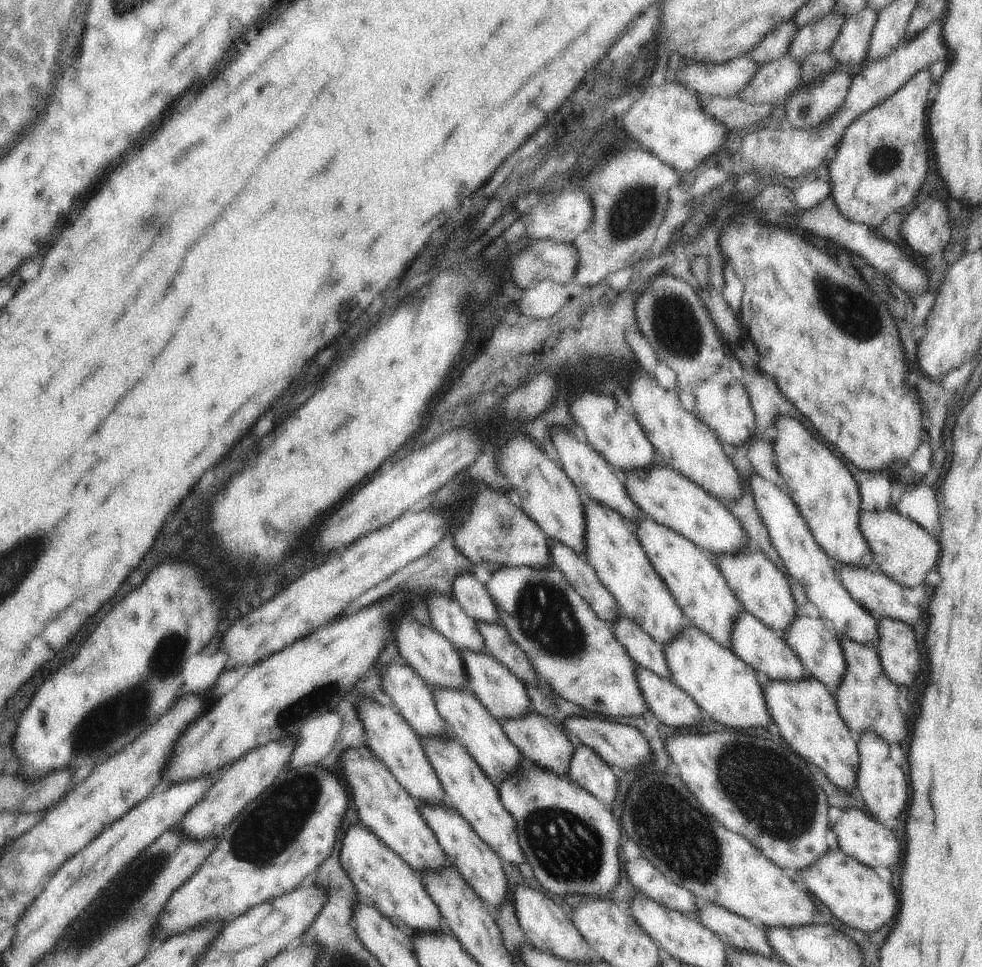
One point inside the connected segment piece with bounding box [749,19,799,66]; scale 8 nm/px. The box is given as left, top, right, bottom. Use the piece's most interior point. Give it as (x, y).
(774, 45)

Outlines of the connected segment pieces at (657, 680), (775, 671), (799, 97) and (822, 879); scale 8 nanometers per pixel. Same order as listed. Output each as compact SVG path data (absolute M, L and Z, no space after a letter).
M636 666L636 678L638 678L638 684L640 684L640 690L642 690L642 696L648 704L648 710L661 720L664 724L674 726L674 728L697 728L699 732L700 724L705 715L704 711L696 702L694 698L690 698L682 688L672 684L670 680L662 676L654 674L650 669Z
M742 610L738 616L736 616L736 622L734 622L734 628L730 632L730 650L742 660L757 670L758 675L763 680L792 680L792 682L798 682L798 680L804 680L808 674L802 662L796 658L796 655L786 646L784 638L780 632L772 630L772 628L766 626L763 621L758 620L755 616L752 616L750 612Z
M834 70L808 86L799 87L785 106L785 124L811 129L830 119L844 102L852 80L846 72Z
M840 848L836 851L829 849L812 866L796 872L796 878L800 886L824 906L828 906L836 918L862 932L878 932L898 912L892 886L884 882L874 869L854 860Z

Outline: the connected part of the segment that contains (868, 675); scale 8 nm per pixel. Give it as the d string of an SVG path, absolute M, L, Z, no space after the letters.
M842 634L837 635L840 638L840 646L844 650L846 666L848 666L844 672L844 680L835 691L841 719L856 741L864 732L876 732L889 744L902 744L908 738L908 724L904 724L904 716L896 700L900 688L886 676L883 661L878 656L877 646L860 644Z

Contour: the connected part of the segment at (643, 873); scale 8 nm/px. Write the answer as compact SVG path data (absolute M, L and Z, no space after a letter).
M642 858L627 860L622 868L634 888L642 895L685 915L693 916L694 912L698 912L698 898L690 890L662 876L660 870L656 870L648 861Z

